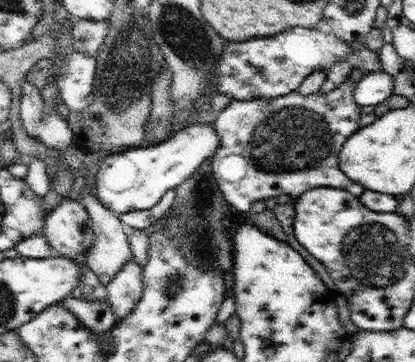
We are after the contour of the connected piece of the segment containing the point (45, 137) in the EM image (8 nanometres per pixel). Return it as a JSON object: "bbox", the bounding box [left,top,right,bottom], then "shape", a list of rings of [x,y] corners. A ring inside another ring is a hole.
{"bbox":[20,78,73,152],"shape":[[[26,78],[21,86],[20,118],[30,138],[42,143],[47,149],[63,152],[73,146],[73,131],[59,114],[44,107],[41,90]]]}

